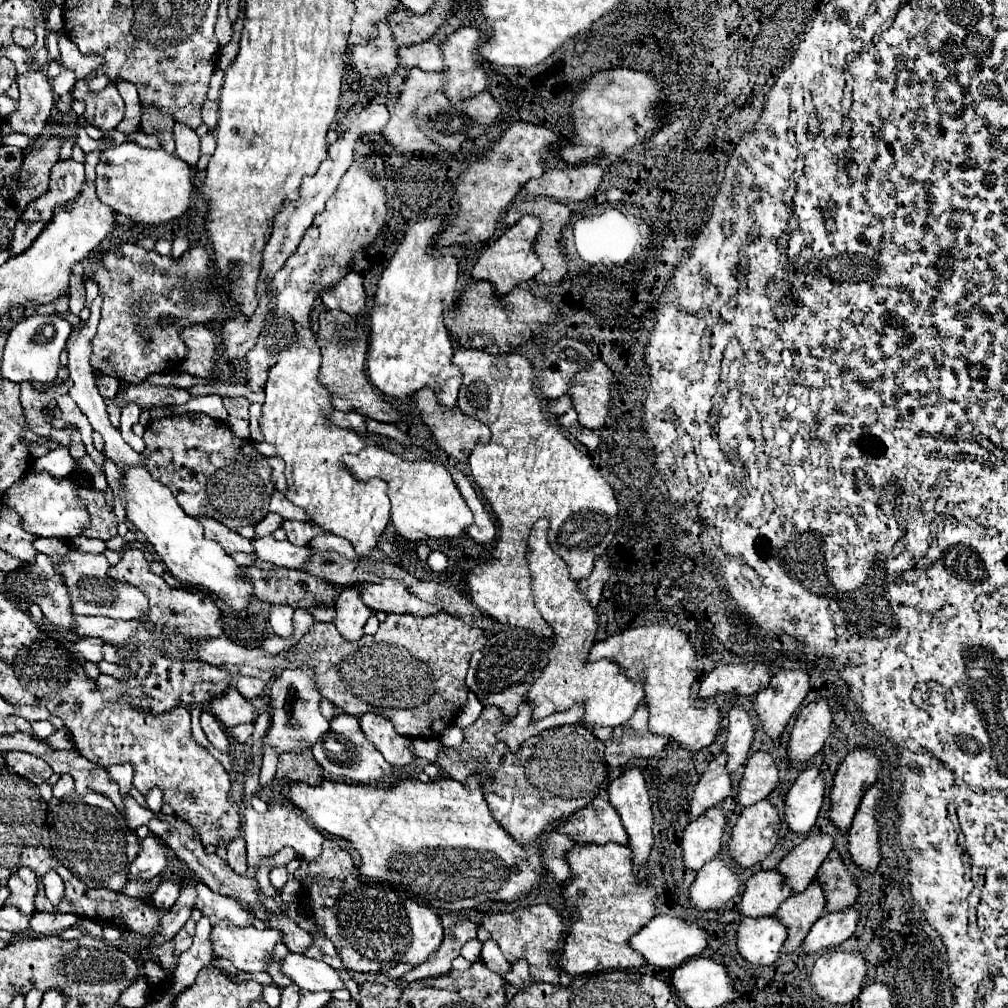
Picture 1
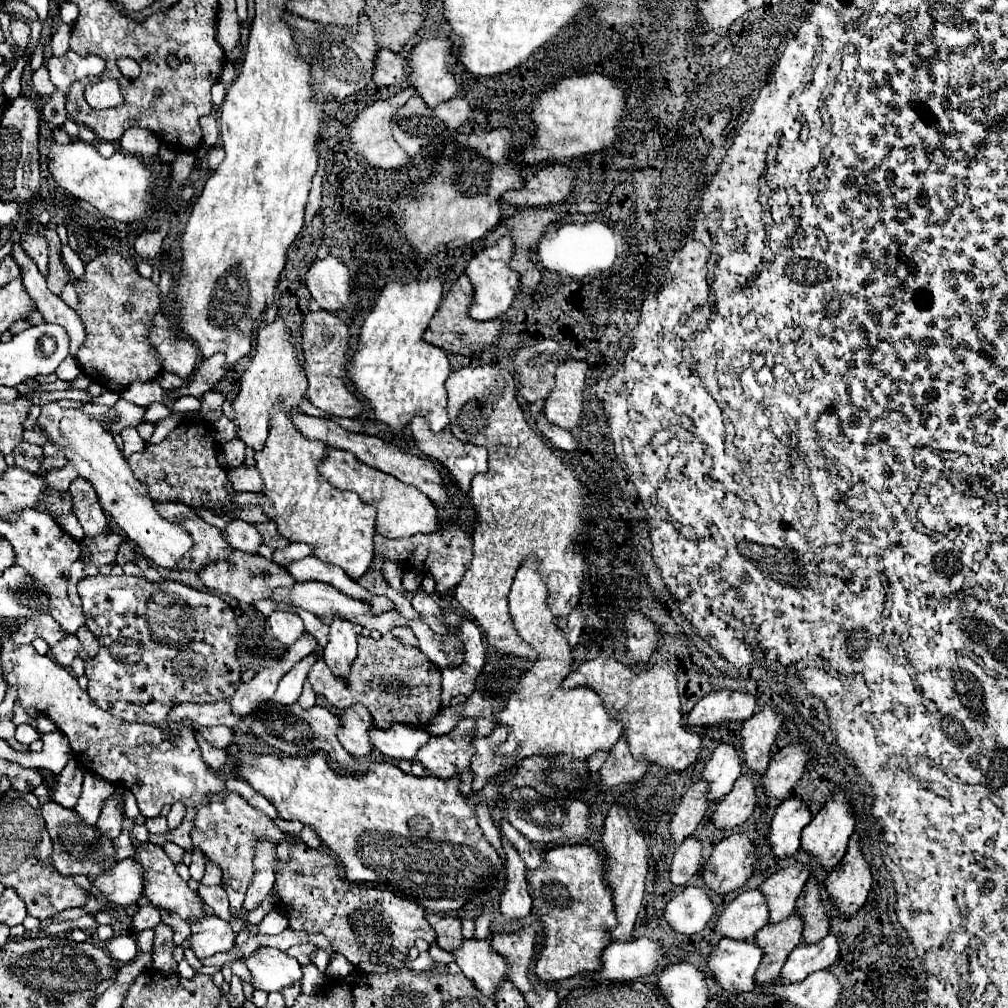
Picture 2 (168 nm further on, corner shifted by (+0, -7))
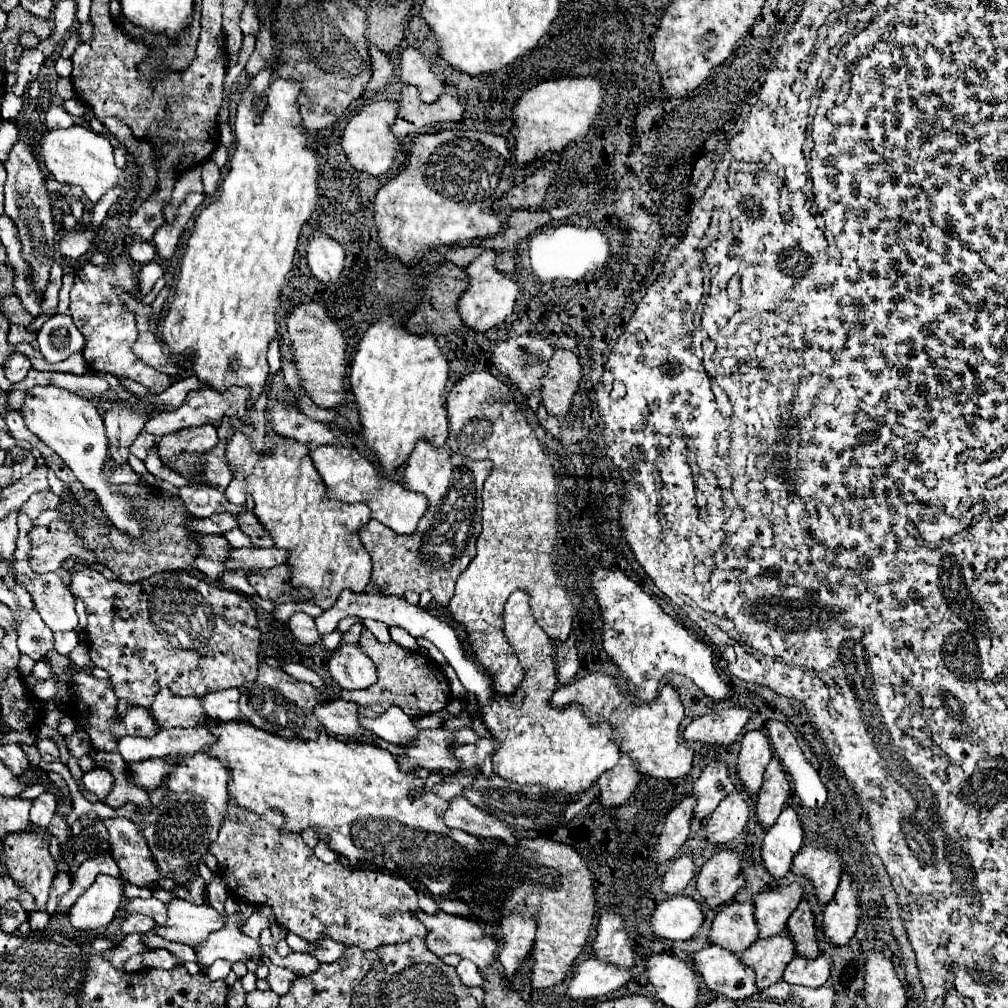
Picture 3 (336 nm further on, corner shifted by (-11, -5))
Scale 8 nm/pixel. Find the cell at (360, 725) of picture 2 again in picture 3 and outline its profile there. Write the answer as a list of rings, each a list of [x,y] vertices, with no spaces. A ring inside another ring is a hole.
[[[335,699],[327,705],[317,707],[315,715],[333,735],[345,739],[359,739],[363,735],[363,727],[359,723],[359,705],[355,703]]]

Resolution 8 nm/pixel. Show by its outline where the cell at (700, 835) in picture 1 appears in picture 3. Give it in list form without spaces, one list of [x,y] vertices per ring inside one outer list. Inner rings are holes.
[[[681,855],[681,857],[677,857],[671,863],[669,871],[665,873],[661,889],[665,893],[669,893],[669,895],[677,895],[677,893],[681,893],[689,885],[689,881],[693,877],[695,877],[695,861],[693,861],[693,857]]]

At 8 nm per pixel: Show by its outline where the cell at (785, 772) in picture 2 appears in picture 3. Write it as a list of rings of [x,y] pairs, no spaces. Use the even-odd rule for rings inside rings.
[[[771,759],[765,771],[765,781],[757,795],[757,819],[765,829],[769,829],[777,821],[789,793],[791,793],[791,783],[781,761]]]

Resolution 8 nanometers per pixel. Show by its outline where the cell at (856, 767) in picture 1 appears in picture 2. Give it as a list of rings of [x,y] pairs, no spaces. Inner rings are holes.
[[[838,791],[824,807],[822,811],[808,823],[808,827],[802,831],[802,839],[800,839],[800,849],[804,853],[808,853],[816,863],[820,863],[820,867],[824,869],[824,873],[830,873],[840,859],[846,853],[848,847],[848,839],[854,833],[854,815],[852,815],[852,805],[850,805],[850,795],[844,791]]]

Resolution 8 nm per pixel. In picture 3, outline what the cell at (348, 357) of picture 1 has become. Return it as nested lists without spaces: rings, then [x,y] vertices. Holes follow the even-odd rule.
[[[305,303],[291,311],[287,319],[287,331],[295,349],[295,367],[307,395],[315,405],[325,409],[335,409],[345,403],[345,357],[347,357],[347,339],[343,329],[327,315],[327,309],[319,303]]]

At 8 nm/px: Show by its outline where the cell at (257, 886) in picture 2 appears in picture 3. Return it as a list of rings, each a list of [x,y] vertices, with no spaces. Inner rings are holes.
[[[257,905],[253,915],[247,919],[247,923],[241,927],[245,935],[257,939],[259,933],[265,929],[265,927],[271,927],[275,923],[275,911],[269,907],[269,905]]]

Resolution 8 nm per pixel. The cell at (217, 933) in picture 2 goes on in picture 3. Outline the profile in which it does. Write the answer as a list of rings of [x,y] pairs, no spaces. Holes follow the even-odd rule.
[[[185,899],[167,903],[169,921],[165,927],[155,927],[155,933],[167,941],[185,945],[203,945],[213,931],[225,927],[221,915],[211,905],[191,905]]]

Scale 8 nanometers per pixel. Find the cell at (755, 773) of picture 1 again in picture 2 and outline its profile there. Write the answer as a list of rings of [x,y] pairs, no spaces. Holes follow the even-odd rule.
[[[738,777],[732,791],[716,805],[712,813],[712,823],[720,831],[734,829],[742,825],[756,807],[756,789],[750,777]]]

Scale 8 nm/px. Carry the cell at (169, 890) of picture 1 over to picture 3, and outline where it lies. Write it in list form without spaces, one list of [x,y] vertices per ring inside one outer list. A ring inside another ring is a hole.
[[[131,915],[123,921],[121,925],[121,933],[129,935],[129,933],[147,933],[155,927],[155,919],[149,915]]]

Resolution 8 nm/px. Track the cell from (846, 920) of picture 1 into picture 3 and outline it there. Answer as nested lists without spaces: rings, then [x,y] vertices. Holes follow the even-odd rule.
[[[819,955],[817,959],[807,957],[793,957],[793,961],[787,965],[783,979],[793,985],[805,985],[805,987],[821,987],[827,983],[831,975],[833,961],[827,955]]]

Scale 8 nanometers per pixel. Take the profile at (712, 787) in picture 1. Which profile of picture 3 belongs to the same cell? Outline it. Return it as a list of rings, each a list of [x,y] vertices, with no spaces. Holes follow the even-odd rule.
[[[689,795],[677,807],[671,809],[671,813],[667,815],[665,827],[659,835],[659,845],[655,847],[651,855],[655,863],[665,863],[673,859],[673,855],[681,849],[681,845],[685,843],[691,831],[691,819],[693,819],[695,805],[697,805],[697,797]]]

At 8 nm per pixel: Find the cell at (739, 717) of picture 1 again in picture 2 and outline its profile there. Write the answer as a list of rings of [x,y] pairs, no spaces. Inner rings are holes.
[[[726,743],[718,745],[700,773],[700,779],[708,783],[708,803],[716,803],[726,793],[730,793],[740,773],[742,773],[740,753],[732,745]]]

